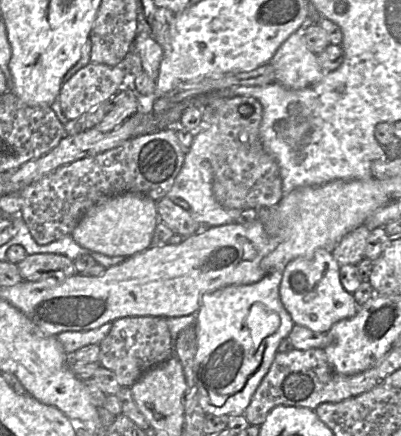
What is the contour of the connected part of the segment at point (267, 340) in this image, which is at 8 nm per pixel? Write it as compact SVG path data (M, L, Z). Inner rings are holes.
M271 271L259 282L250 285L232 285L203 295L201 306L196 313L198 348L195 355L195 377L199 404L207 415L244 415L252 396L268 373L282 340L287 339L294 322L284 308L279 286L282 271ZM212 394L226 396L222 406L211 403Z

